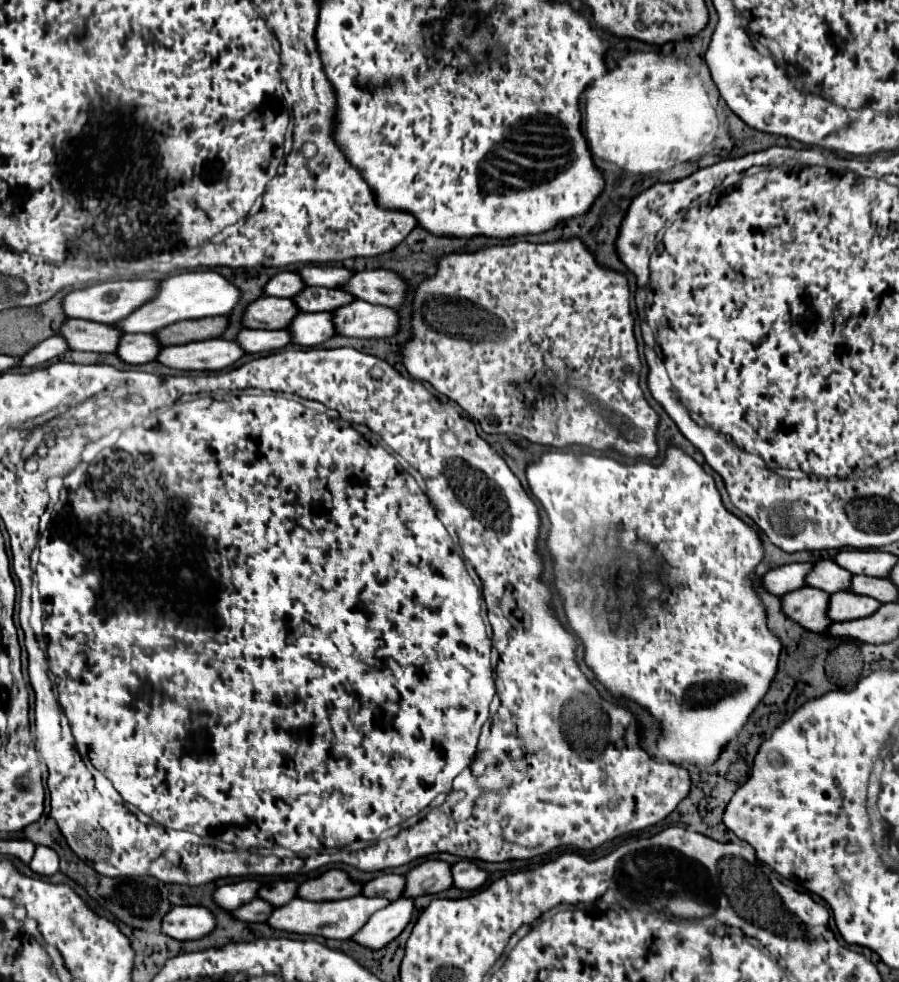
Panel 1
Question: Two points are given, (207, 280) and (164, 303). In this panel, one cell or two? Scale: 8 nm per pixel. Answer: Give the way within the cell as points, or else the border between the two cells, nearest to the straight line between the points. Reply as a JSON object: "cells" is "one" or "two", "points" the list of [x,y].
{"cells":"one","points":[[185,290]]}

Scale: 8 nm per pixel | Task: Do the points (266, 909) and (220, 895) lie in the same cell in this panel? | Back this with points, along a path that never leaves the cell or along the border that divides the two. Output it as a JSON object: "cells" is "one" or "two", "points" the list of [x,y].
{"cells":"two","points":[[232,912],[236,909],[239,909],[240,907],[243,907],[244,905],[246,905],[246,903],[251,903],[254,899],[257,899],[259,896]]}

